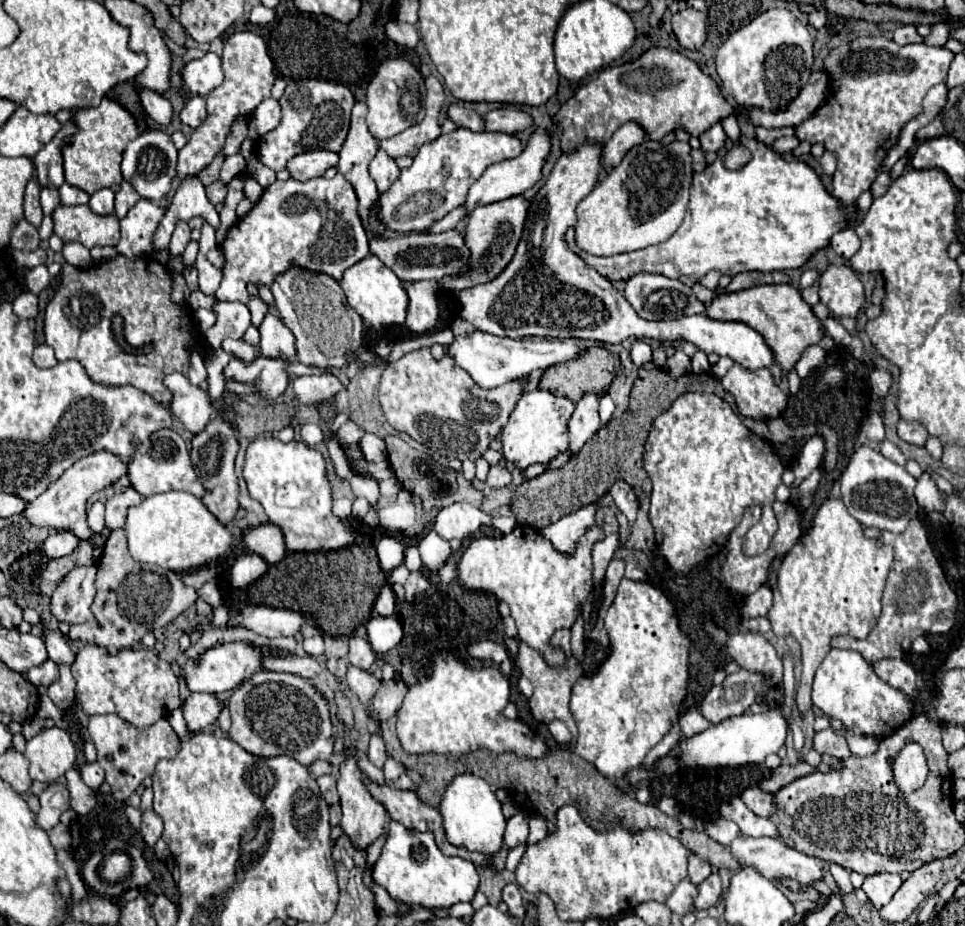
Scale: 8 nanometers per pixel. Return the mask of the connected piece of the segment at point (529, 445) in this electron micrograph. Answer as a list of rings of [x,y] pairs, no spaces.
[[[542,389],[524,393],[510,415],[508,425],[502,429],[504,459],[518,469],[526,469],[534,463],[548,463],[558,453],[564,453],[568,449],[568,419],[572,413],[574,403],[566,397],[556,397]]]

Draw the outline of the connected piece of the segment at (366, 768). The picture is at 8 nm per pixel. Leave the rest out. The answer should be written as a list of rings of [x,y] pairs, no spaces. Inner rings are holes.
[[[358,753],[358,763],[360,763],[360,769],[362,769],[374,783],[378,783],[378,785],[386,785],[384,775],[382,775],[382,769],[374,767],[374,765],[368,761],[368,757],[366,757],[364,753]]]

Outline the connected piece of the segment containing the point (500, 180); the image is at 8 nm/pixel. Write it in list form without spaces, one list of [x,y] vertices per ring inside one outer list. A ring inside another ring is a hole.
[[[536,129],[530,135],[524,151],[518,157],[490,165],[484,171],[484,175],[468,191],[468,199],[464,203],[468,213],[472,213],[472,209],[478,207],[478,205],[488,205],[488,203],[496,203],[496,201],[502,201],[502,199],[508,199],[508,197],[516,197],[516,195],[522,195],[524,191],[528,191],[530,187],[534,187],[542,179],[542,167],[546,163],[546,157],[548,157],[550,145],[552,145],[550,135],[552,133],[548,129]]]

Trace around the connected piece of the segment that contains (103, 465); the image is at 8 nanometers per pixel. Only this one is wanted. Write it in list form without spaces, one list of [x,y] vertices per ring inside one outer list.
[[[108,451],[92,453],[84,459],[80,459],[78,463],[74,463],[70,469],[66,469],[64,475],[56,483],[52,483],[42,495],[38,495],[34,501],[30,501],[26,505],[26,509],[22,511],[22,517],[34,527],[52,527],[58,531],[70,531],[72,535],[78,535],[80,539],[92,539],[94,535],[108,539],[108,535],[110,535],[108,527],[104,527],[100,533],[94,533],[88,527],[88,523],[86,523],[86,501],[90,499],[92,493],[96,493],[102,487],[118,481],[124,475],[126,475],[126,465],[116,455],[112,455]]]

